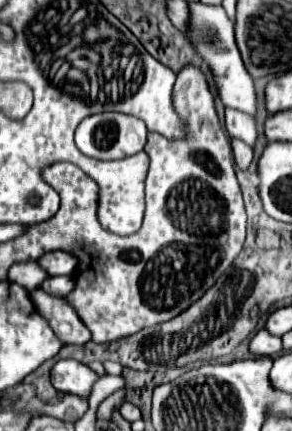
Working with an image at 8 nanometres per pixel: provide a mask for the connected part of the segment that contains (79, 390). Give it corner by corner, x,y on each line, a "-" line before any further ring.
60,359
52,367
52,385
58,391
68,391
82,399
90,397
96,381
98,381
98,375
90,367
74,359

